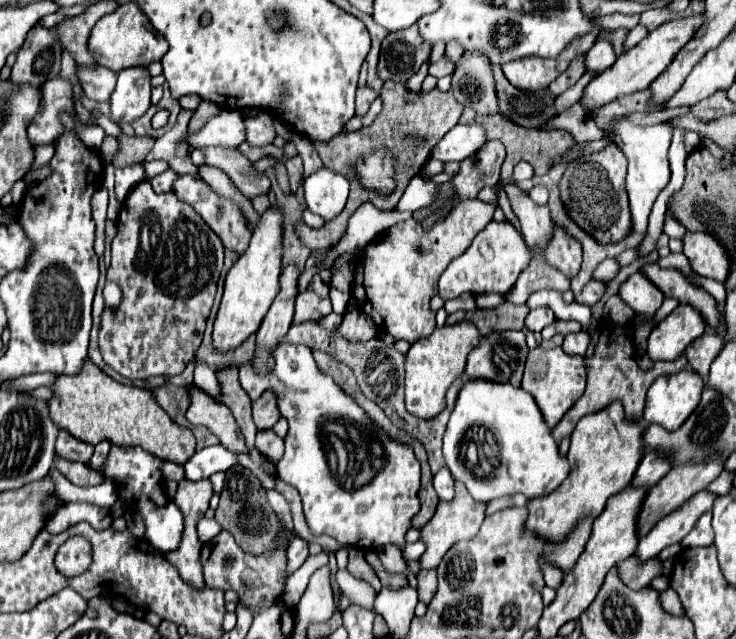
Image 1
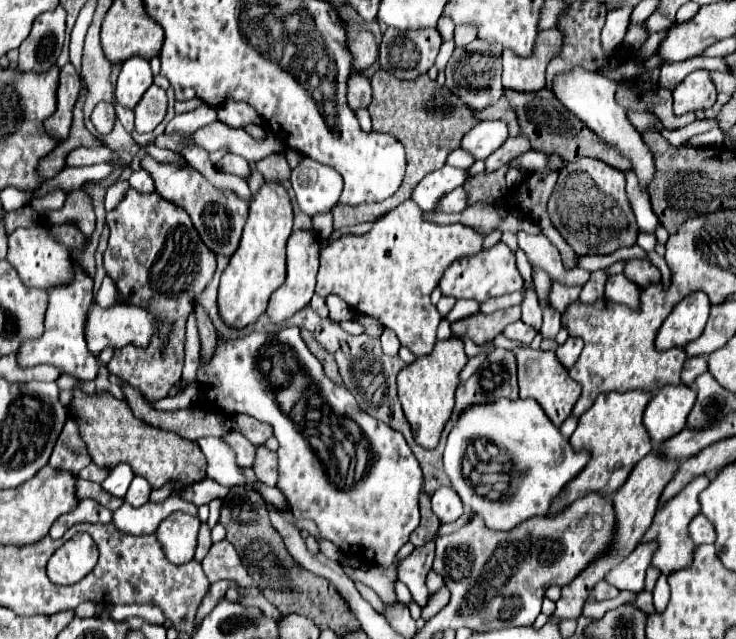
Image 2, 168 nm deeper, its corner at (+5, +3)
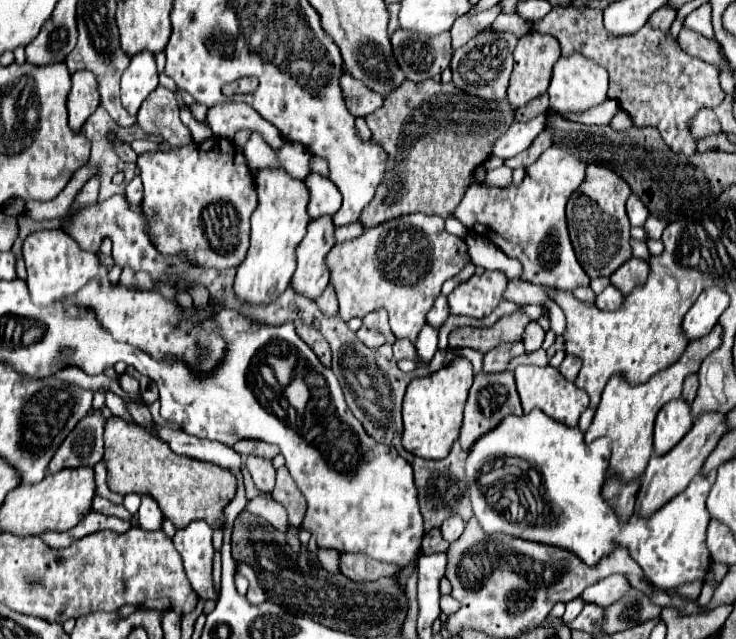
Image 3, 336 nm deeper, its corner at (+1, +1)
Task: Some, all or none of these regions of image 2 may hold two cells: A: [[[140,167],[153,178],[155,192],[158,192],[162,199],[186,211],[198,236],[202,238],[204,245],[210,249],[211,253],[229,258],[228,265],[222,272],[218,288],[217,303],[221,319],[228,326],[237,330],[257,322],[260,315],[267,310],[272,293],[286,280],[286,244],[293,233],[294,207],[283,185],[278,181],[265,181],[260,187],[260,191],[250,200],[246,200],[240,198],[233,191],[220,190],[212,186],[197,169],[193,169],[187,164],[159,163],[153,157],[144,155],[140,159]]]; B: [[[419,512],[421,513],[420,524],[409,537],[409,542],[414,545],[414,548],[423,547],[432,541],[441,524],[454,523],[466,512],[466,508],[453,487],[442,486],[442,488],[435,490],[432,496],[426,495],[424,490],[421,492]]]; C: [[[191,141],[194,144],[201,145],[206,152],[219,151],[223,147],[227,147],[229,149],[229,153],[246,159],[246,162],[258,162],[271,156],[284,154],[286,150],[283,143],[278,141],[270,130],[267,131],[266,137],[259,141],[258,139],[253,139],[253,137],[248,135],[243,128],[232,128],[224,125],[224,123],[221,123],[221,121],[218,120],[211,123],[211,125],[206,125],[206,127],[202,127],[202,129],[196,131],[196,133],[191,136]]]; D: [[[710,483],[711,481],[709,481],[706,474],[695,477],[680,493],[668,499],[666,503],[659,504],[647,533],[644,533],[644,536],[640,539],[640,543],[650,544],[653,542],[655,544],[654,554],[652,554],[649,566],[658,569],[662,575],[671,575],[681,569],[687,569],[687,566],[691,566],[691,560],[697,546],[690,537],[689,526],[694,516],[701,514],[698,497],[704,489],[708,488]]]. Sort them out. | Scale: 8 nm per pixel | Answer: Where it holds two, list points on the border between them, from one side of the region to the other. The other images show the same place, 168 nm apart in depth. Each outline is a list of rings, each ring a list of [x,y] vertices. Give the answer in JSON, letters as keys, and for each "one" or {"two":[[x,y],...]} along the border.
{"A":{"two":[[249,200],[248,214],[243,224],[238,246],[229,258]]},"B":{"two":[[431,496],[431,510],[441,523]]},"C":"one","D":"one"}

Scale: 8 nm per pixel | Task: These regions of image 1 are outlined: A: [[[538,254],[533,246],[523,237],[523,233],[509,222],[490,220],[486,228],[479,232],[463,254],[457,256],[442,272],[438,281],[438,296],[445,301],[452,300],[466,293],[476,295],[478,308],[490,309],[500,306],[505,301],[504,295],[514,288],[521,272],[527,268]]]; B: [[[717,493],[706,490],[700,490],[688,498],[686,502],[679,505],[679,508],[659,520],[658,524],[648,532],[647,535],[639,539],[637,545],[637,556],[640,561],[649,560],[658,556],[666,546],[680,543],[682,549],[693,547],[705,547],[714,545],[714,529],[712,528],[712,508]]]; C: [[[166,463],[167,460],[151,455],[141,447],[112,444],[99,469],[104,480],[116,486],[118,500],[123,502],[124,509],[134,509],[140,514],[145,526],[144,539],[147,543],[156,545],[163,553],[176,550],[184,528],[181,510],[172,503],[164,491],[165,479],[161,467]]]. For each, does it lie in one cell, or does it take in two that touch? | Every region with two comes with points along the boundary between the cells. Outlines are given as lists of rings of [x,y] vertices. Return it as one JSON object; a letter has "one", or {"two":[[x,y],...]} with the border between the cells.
{"A":{"two":[[475,294],[496,292],[503,295]]},"B":{"two":[[711,512],[705,511],[679,542]]},"C":"one"}

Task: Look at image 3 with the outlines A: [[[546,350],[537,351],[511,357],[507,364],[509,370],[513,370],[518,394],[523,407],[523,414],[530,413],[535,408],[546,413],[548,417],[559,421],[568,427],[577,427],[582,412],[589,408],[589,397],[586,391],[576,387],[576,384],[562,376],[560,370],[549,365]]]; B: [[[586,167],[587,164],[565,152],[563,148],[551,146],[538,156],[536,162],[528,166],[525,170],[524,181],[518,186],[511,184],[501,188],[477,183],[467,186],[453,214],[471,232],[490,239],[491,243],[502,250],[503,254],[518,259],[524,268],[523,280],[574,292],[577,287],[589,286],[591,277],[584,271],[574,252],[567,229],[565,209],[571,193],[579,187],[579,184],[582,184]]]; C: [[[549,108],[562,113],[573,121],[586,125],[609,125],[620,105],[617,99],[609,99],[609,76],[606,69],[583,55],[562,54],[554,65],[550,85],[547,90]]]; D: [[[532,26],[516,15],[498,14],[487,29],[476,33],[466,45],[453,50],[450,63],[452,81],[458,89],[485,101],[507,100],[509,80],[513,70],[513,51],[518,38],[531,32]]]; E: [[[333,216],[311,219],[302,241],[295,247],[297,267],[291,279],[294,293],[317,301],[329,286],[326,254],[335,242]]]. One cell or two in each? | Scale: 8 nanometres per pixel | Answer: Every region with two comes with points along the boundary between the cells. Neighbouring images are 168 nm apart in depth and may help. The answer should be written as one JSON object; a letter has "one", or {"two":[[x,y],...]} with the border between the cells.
{"A":{"two":[[547,364],[538,366],[520,363],[512,369]]},"B":"one","C":{"two":[[608,98],[591,109],[583,110],[580,113],[572,111],[564,111],[562,113]]},"D":{"two":[[486,29],[511,32],[517,38]]},"E":"one"}

